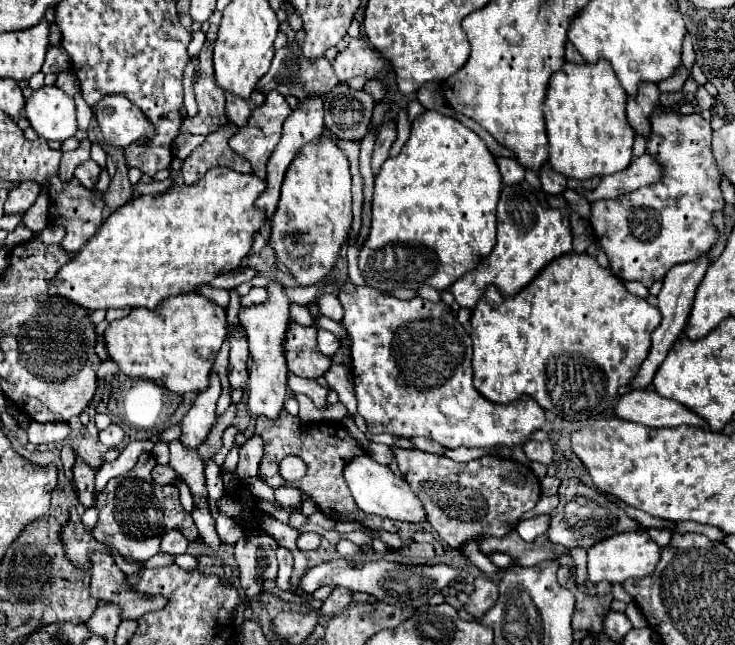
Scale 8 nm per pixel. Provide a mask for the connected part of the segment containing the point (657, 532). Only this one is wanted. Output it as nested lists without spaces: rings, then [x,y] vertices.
[[[648,528],[648,534],[656,540],[656,544],[658,546],[666,546],[668,542],[670,542],[670,538],[672,538],[672,534],[668,532],[668,530],[662,530],[662,528]]]

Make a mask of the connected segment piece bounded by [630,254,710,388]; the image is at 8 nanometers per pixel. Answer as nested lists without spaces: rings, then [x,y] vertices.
[[[704,254],[704,256],[700,256],[700,258],[694,260],[694,262],[686,262],[686,264],[674,266],[674,268],[666,274],[666,278],[664,278],[664,288],[662,288],[660,294],[658,294],[658,308],[660,308],[660,312],[662,312],[662,322],[660,322],[660,326],[652,332],[650,354],[648,354],[648,358],[642,362],[642,366],[640,366],[638,374],[634,376],[634,380],[630,382],[632,388],[648,388],[648,386],[652,386],[654,372],[656,372],[656,370],[660,368],[660,364],[664,362],[664,358],[666,358],[670,346],[674,344],[674,340],[680,338],[682,332],[684,332],[684,328],[686,328],[686,320],[688,320],[688,316],[690,316],[690,304],[692,304],[692,300],[694,300],[694,292],[696,292],[698,284],[702,282],[708,264],[710,264],[710,260],[708,260],[708,256]]]

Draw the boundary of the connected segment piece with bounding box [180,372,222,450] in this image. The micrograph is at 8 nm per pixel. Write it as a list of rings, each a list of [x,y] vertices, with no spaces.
[[[216,372],[210,374],[210,386],[206,388],[206,392],[200,392],[194,406],[190,408],[190,412],[184,416],[182,420],[182,434],[180,434],[180,442],[190,448],[196,450],[210,434],[210,428],[216,420],[216,402],[220,396],[220,378]]]

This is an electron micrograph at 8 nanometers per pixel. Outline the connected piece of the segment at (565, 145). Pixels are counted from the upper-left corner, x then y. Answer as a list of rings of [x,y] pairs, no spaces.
[[[600,60],[594,66],[566,62],[564,68],[550,78],[544,100],[550,166],[558,174],[576,180],[626,170],[632,160],[636,134],[626,120],[626,98],[626,90],[618,84],[618,78],[606,60]]]

